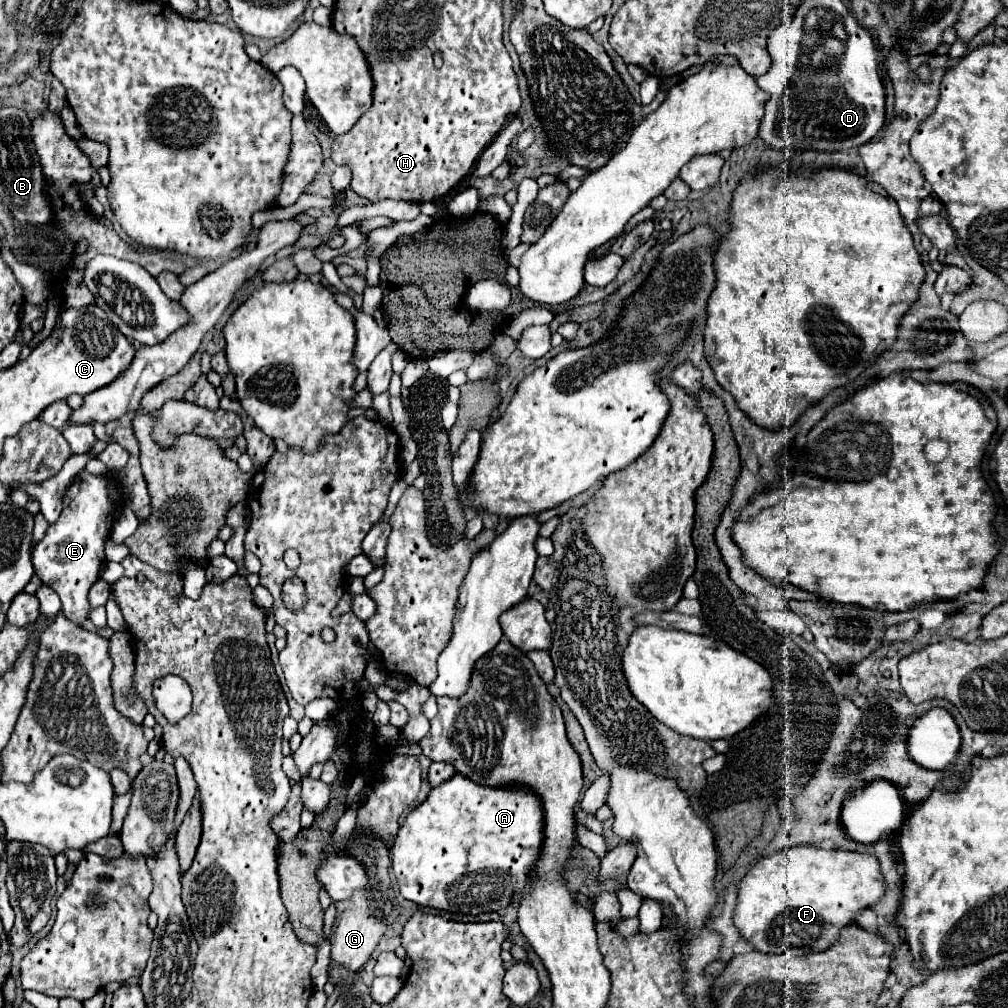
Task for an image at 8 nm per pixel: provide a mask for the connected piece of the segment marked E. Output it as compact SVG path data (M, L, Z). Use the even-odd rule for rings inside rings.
M82 469L65 491L59 521L47 529L43 541L33 549L33 567L37 577L61 597L63 615L79 627L91 611L87 593L99 579L99 569L105 561L103 545L111 533L117 511L119 505L109 499L105 475L94 475Z

